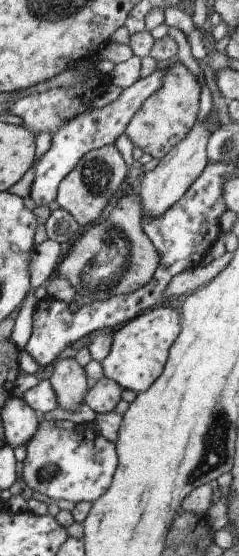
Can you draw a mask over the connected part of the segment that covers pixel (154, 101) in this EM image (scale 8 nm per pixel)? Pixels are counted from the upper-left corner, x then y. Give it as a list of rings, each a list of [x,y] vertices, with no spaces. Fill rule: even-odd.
[[[177,60],[165,68],[159,89],[141,103],[141,107],[129,119],[124,133],[128,141],[133,146],[139,147],[142,153],[149,153],[151,157],[161,159],[193,127],[198,109],[199,84],[193,74]]]

